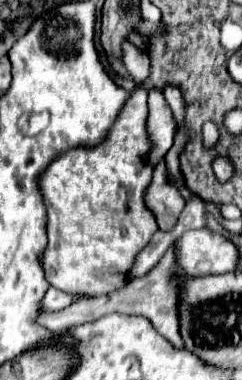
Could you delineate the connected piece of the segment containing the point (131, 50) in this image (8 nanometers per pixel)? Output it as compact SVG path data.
M123 44L123 62L131 72L133 80L145 82L149 78L149 56L133 44Z

